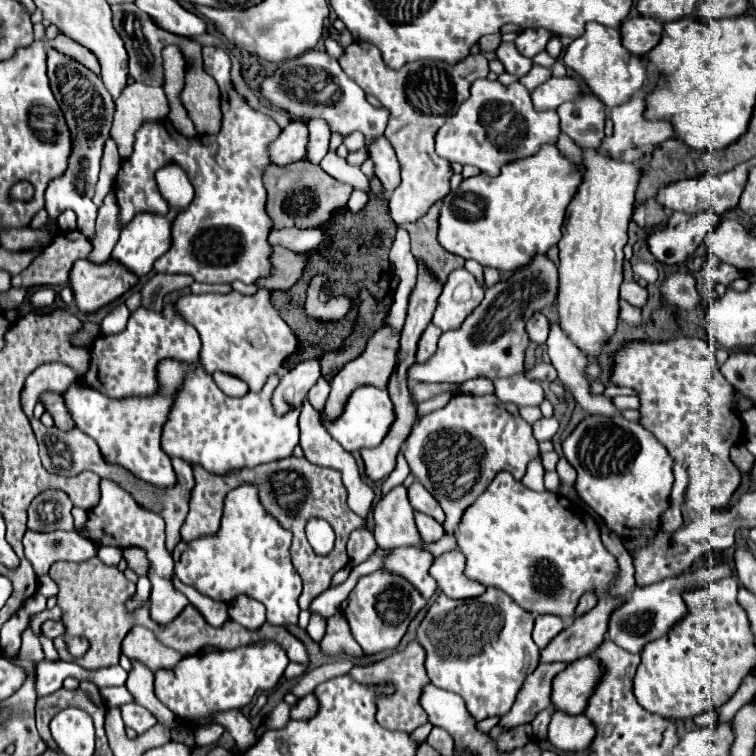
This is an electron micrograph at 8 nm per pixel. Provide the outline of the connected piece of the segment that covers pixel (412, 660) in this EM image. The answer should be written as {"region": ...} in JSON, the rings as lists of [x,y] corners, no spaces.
{"region":[[[411,640],[405,650],[395,652],[391,656],[385,656],[383,660],[377,660],[377,662],[367,664],[367,666],[355,666],[349,674],[357,682],[363,682],[363,684],[379,684],[379,682],[387,682],[387,680],[395,684],[395,694],[383,696],[377,702],[375,718],[383,728],[413,732],[417,726],[427,722],[427,716],[419,704],[419,698],[421,698],[421,688],[425,688],[425,684],[431,684],[431,680],[425,672],[425,648],[421,648],[421,644],[417,644],[417,640]]]}

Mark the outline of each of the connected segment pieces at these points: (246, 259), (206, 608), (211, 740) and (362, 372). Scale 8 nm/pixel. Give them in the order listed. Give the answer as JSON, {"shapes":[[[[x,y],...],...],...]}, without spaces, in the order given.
{"shapes":[[[[207,48],[205,70],[219,80],[221,86],[221,130],[217,134],[199,136],[199,140],[177,140],[181,135],[168,118],[146,122],[137,132],[133,154],[123,160],[115,180],[115,194],[121,206],[121,224],[125,226],[137,212],[167,214],[169,204],[161,196],[155,172],[169,162],[179,164],[195,188],[193,202],[179,212],[173,222],[173,246],[155,262],[155,272],[189,274],[195,282],[223,284],[243,280],[253,284],[271,276],[269,232],[273,220],[265,212],[267,192],[263,188],[263,172],[273,162],[269,160],[269,144],[281,134],[279,124],[249,106],[231,82],[231,58],[223,48]]],[[[173,576],[173,586],[175,586],[179,592],[183,592],[183,594],[189,598],[189,602],[203,612],[205,620],[207,620],[211,626],[221,626],[221,624],[225,624],[225,622],[229,620],[227,604],[225,604],[225,602],[213,600],[213,598],[201,594],[201,592],[197,592],[193,586],[183,584],[183,582],[177,580],[175,576]]],[[[217,724],[201,726],[195,732],[195,742],[197,742],[197,746],[209,746],[209,744],[215,744],[221,738],[221,734],[223,734],[223,728]]],[[[381,328],[381,330],[377,330],[377,332],[369,338],[365,352],[363,352],[359,358],[347,362],[347,364],[335,374],[335,378],[331,380],[331,394],[329,394],[327,404],[325,404],[325,414],[327,414],[331,420],[335,420],[335,418],[343,412],[343,406],[345,406],[349,394],[351,394],[357,386],[361,386],[361,384],[373,384],[373,386],[377,386],[377,388],[387,388],[389,376],[393,374],[393,364],[397,364],[397,344],[399,344],[399,340],[401,340],[401,330],[395,330],[395,328]]]]}

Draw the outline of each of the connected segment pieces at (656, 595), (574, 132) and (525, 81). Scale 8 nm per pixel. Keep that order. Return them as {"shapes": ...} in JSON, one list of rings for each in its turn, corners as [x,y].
{"shapes":[[[[681,574],[681,576],[665,578],[657,584],[649,584],[645,588],[635,588],[635,592],[627,598],[627,602],[611,614],[607,636],[627,652],[639,654],[645,644],[665,636],[665,632],[669,632],[669,628],[673,628],[677,620],[683,620],[687,612],[683,592],[695,590],[697,588],[695,582],[697,580],[693,580],[693,574]]],[[[583,94],[581,98],[563,104],[557,114],[561,118],[561,130],[573,138],[581,148],[599,148],[605,138],[605,104],[591,96]]],[[[533,64],[531,72],[528,72],[525,76],[520,79],[520,83],[527,86],[529,92],[533,92],[537,86],[541,86],[545,80],[551,78],[551,70],[539,66],[539,64]]]]}

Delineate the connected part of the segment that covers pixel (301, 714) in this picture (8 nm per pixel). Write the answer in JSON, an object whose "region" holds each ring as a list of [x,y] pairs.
{"region":[[[313,694],[301,698],[297,706],[291,708],[291,718],[293,720],[309,720],[317,714],[317,698]]]}

